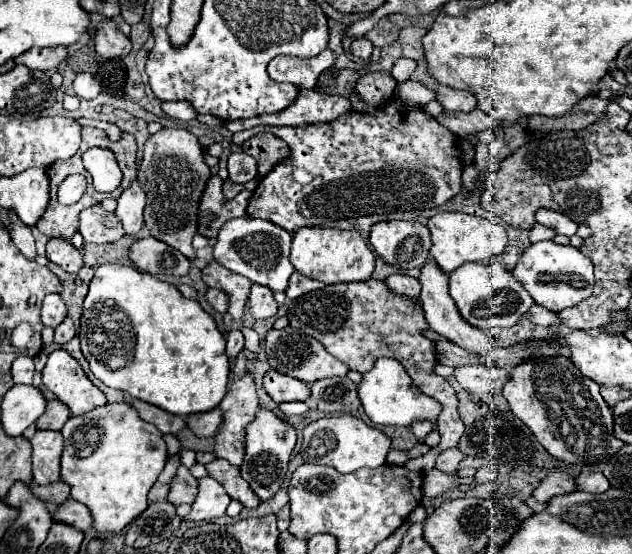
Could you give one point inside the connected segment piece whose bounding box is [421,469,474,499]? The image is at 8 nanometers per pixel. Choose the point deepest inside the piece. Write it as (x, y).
(435, 482)

